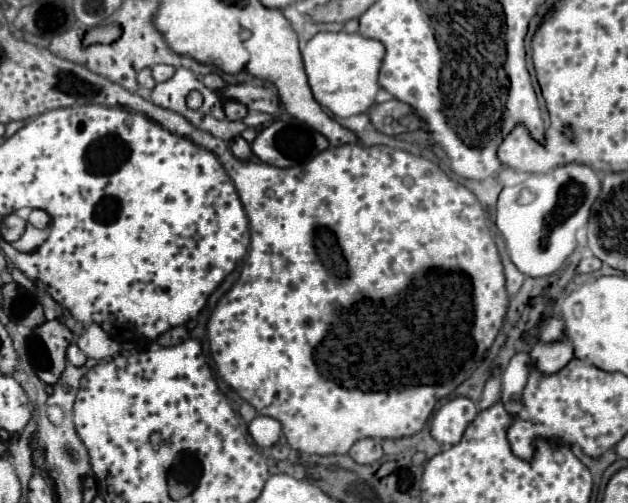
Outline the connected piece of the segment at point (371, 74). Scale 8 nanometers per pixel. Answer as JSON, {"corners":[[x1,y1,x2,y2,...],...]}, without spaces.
{"corners":[[317,33,301,51,305,73,315,101,337,119,367,113,379,93,377,75,385,55,381,41,361,37,359,33]]}

